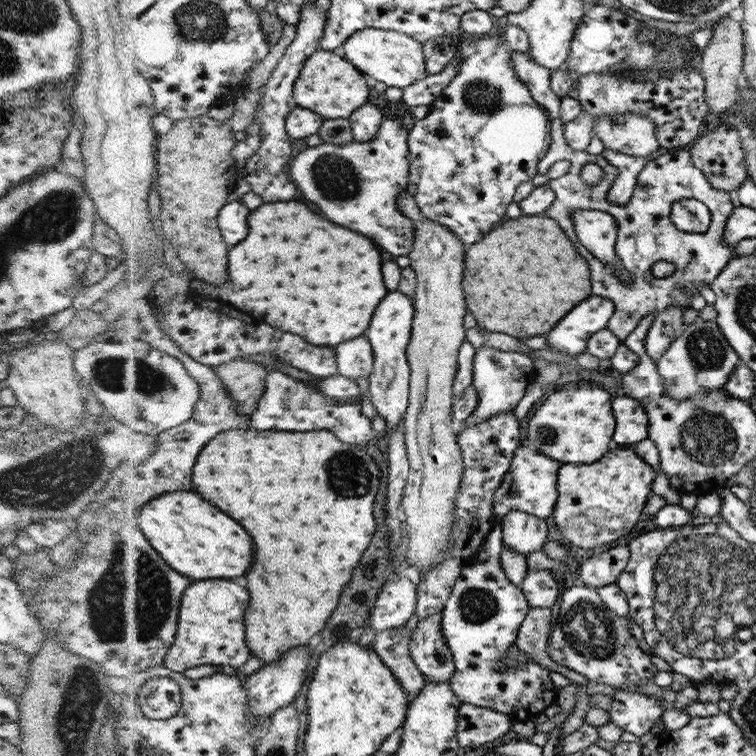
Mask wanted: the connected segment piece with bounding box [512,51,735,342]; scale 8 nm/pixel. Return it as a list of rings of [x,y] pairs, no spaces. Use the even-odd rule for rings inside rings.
[[[514,51],[512,57],[515,72],[529,88],[533,99],[547,110],[550,126],[553,128],[553,144],[548,154],[541,160],[538,174],[546,174],[550,170],[550,166],[560,160],[570,162],[568,174],[548,181],[547,184],[556,193],[556,198],[549,210],[545,211],[542,216],[558,220],[562,224],[562,228],[566,228],[566,232],[570,232],[570,240],[574,240],[574,244],[578,244],[578,252],[582,252],[582,256],[586,256],[586,260],[590,260],[592,284],[594,284],[593,294],[613,300],[614,305],[617,306],[607,329],[623,342],[632,331],[636,330],[640,321],[644,317],[648,317],[650,313],[658,315],[665,312],[669,304],[673,304],[673,302],[682,306],[684,310],[690,308],[690,297],[700,293],[700,287],[712,288],[714,280],[721,275],[722,269],[726,268],[726,265],[730,264],[730,260],[734,258],[734,248],[728,248],[722,244],[727,220],[731,218],[731,214],[735,210],[730,193],[714,187],[705,173],[693,164],[692,154],[679,148],[664,151],[656,158],[648,160],[643,170],[638,173],[637,183],[628,204],[626,206],[612,204],[608,199],[608,192],[614,179],[617,178],[618,169],[602,155],[591,157],[591,154],[585,150],[574,149],[565,139],[565,122],[561,119],[562,98],[552,89],[552,70],[536,64],[528,54]],[[590,162],[597,164],[603,170],[600,182],[595,185],[587,185],[580,177],[582,168]],[[682,199],[699,200],[710,209],[711,223],[706,232],[684,232],[674,226],[670,218],[672,204]],[[576,209],[604,211],[616,219],[618,228],[615,252],[620,260],[620,268],[606,265],[606,262],[598,260],[589,252],[589,249],[586,250],[578,242],[578,238],[574,234],[576,229],[571,220],[571,212]],[[658,260],[672,262],[676,266],[674,273],[666,278],[652,276],[652,266]],[[618,272],[630,272],[632,274],[630,284],[622,283],[618,279]]]

